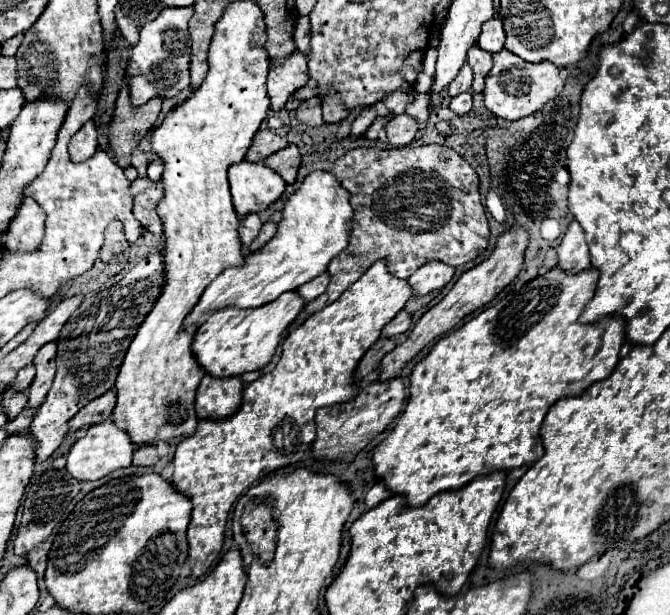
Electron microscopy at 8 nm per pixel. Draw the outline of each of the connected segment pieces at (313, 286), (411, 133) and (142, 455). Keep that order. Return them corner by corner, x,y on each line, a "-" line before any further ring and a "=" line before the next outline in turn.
324,272
324,274
316,276
314,280
310,280
308,284
304,284
302,288
298,288
298,294
300,294
300,296
306,300
306,302
310,302
310,300
318,298
318,296
320,296
320,294
326,290
328,280
330,280
330,276
=
400,114
400,116
392,116
392,120
386,124
386,136
388,142
394,148
404,148
410,142
414,142
418,132
418,124
414,118
410,118
408,114
=
140,446
134,450
134,466
154,466
158,462
156,446

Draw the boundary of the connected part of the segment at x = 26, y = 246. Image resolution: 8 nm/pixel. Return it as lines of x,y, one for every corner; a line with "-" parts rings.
26,196
16,218
10,222
6,248
8,250
36,250
44,238
46,212
32,196

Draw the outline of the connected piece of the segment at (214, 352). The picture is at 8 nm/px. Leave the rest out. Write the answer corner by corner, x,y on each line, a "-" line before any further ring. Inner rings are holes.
286,292
270,304
254,310
224,308
214,312
206,324
202,324
192,340
192,352
200,368
214,378
240,376
244,372
254,372
264,368
282,338
282,332
292,324
298,312
304,308
304,300
296,292

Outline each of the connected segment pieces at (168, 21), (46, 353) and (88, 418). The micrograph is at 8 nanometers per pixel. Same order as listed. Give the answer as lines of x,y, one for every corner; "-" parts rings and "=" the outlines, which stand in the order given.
164,8
160,16
148,24
142,26
140,40
132,48
132,56
128,62
128,88
130,88
130,102
132,106
142,106
152,98
172,98
180,90
190,86
190,32
188,32
188,20
192,18
192,8
=
48,342
46,346
42,346
34,358
34,366
36,366
36,378
28,390
28,408
40,408
40,404
44,402
54,374
56,374
56,342
=
108,390
106,394
94,398
92,402
88,402
72,420
70,420
70,432
80,430
82,426
94,426
100,424
104,420
110,418
110,414
114,412
116,406
116,394
112,390

